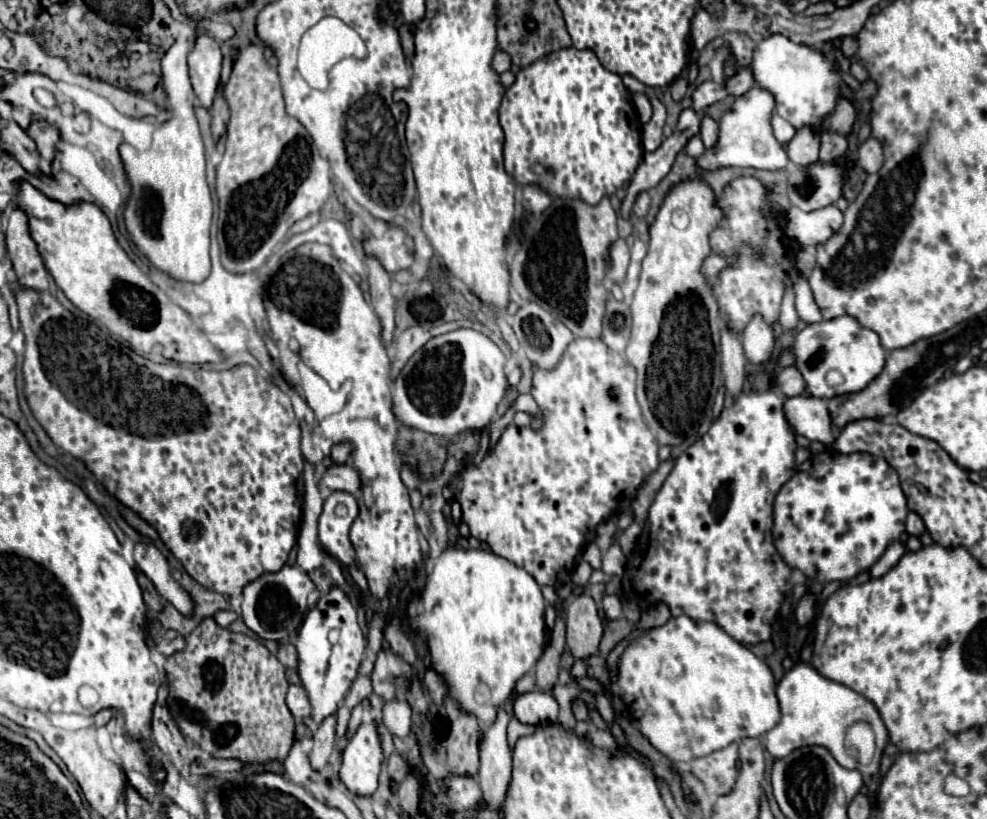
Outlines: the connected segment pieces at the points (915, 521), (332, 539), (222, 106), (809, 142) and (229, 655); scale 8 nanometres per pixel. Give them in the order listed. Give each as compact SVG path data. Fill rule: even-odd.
M915 512L907 514L907 532L911 536L919 536L921 532L925 532L925 524L923 524L923 520Z
M333 492L323 504L319 516L319 542L343 566L355 562L355 550L349 540L349 528L359 514L359 502L349 492Z
M219 84L219 88L217 88L215 102L213 102L213 108L211 108L209 112L211 112L211 116L213 116L213 122L211 122L213 140L217 142L219 136L225 132L227 122L229 122L229 106L227 106L227 100L225 100L225 96L223 96L223 84Z
M811 128L797 130L795 138L787 144L789 160L797 166L811 166L819 160L819 134Z
M205 618L185 640L185 650L169 656L165 662L169 682L167 706L173 720L179 724L181 734L191 738L199 748L215 758L237 758L247 764L283 760L293 746L295 722L285 704L289 682L285 678L285 666L279 662L279 658L271 654L259 640L233 634L227 628L217 626L213 618Z

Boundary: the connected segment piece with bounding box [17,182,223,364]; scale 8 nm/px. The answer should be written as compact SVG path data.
M27 182L19 186L17 206L27 214L31 236L57 286L81 312L129 342L135 354L159 352L163 358L185 364L223 360L221 350L209 342L205 332L193 328L189 314L159 290L159 286L155 286L125 254L101 208L87 202L63 208L63 204L47 200Z

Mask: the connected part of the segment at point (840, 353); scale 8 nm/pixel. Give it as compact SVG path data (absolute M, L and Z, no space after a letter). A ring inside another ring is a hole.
M839 316L815 324L807 324L795 338L793 352L797 358L796 367L807 380L807 390L805 396L815 396L829 400L835 394L847 394L847 392L859 392L863 390L881 370L885 364L885 348L881 346L879 336L861 326L853 316ZM803 362L803 366L801 366ZM811 362L811 364L809 364ZM837 368L841 376L845 376L843 384L839 386L829 386L827 384L827 372Z

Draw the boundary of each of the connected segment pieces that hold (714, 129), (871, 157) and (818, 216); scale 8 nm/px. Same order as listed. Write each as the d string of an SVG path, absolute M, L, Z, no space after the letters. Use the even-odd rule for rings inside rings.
M703 116L703 124L701 124L701 132L703 134L703 144L705 148L715 148L717 140L719 140L719 126L715 120L711 120L709 116Z
M867 138L861 146L859 146L859 166L867 172L873 174L883 166L883 146L879 144L879 140L875 138Z
M835 204L813 212L803 212L793 206L787 210L785 218L785 234L799 244L811 246L825 242L843 224L843 212Z

